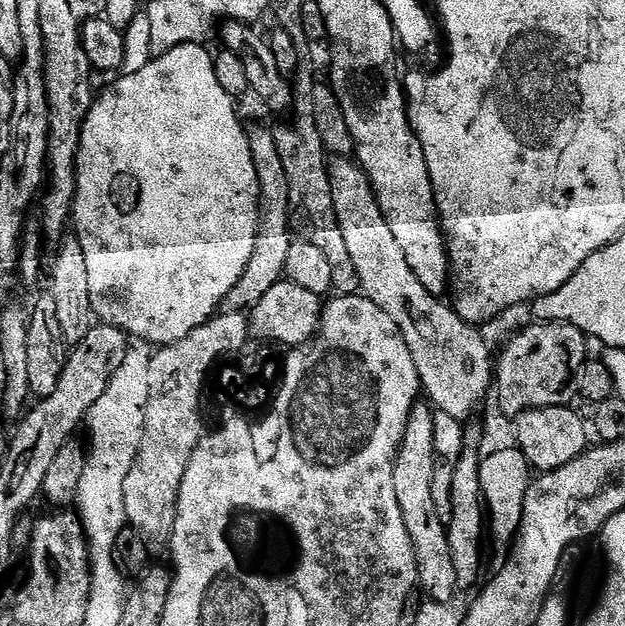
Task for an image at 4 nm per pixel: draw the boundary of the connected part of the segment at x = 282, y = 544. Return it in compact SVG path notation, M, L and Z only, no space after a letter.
M231 509L231 513L227 513L227 525L223 525L223 541L227 541L227 549L231 549L239 573L259 577L259 581L287 581L287 577L299 569L299 561L303 561L299 537L295 537L293 527L282 523L263 525L263 521L265 515L260 509Z

